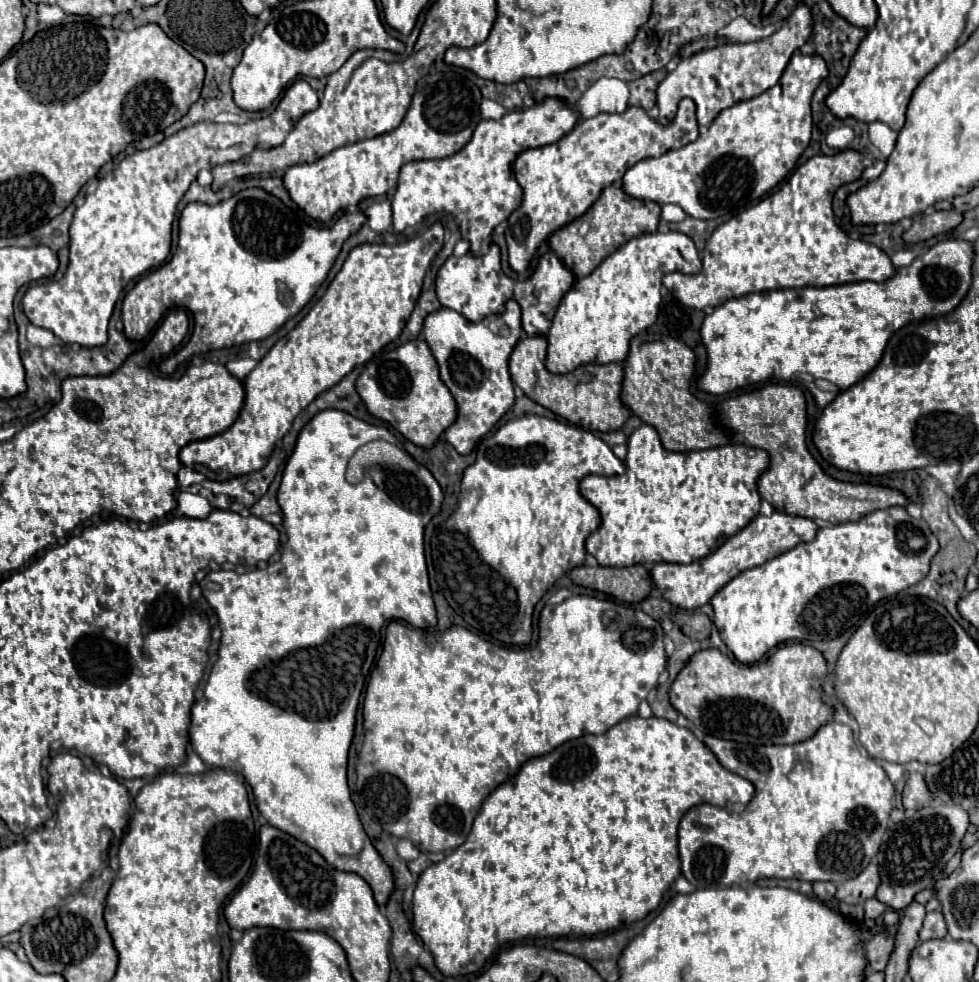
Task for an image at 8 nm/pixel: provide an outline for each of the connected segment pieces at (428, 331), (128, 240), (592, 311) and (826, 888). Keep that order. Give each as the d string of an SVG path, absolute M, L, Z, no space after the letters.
M508 301L502 315L492 315L478 323L468 321L452 309L440 309L424 319L422 335L438 361L440 379L458 403L458 417L444 431L444 437L458 453L468 455L514 405L514 383L508 373L508 359L522 337L522 309L516 301Z
M296 81L288 87L284 97L280 99L278 107L272 115L264 119L252 121L245 111L248 119L244 125L216 125L214 121L196 123L192 127L186 127L172 137L166 137L156 147L150 147L146 151L136 151L134 155L128 155L110 175L96 177L87 184L95 184L96 187L85 196L84 205L74 211L74 219L70 225L69 236L69 264L64 279L50 281L42 285L32 285L24 299L22 307L30 323L50 329L56 337L60 337L64 343L78 343L82 347L98 347L104 345L108 335L108 319L114 311L114 305L124 291L124 287L138 275L146 273L148 269L154 269L162 265L170 253L170 233L172 233L172 221L176 215L176 205L182 199L182 195L188 191L190 183L196 179L198 171L212 169L216 165L240 161L242 157L250 155L254 149L272 149L284 143L286 135L292 131L292 127L300 121L302 115L314 111L318 107L318 95L306 81Z
M646 233L630 239L588 277L578 279L564 295L564 301L560 301L550 333L546 335L546 369L564 375L586 363L622 363L630 351L630 339L656 323L662 277L672 271L694 275L700 269L702 261L696 247L684 233Z
M816 881L814 883L814 893L822 903L828 903L834 899L836 895L836 885L834 883L824 883L824 881Z

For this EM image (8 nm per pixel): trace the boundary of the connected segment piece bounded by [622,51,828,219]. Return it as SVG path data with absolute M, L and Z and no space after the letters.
M794 51L780 81L772 89L764 91L758 97L740 101L724 109L708 129L700 131L700 137L694 143L668 151L662 157L642 159L634 167L630 167L622 178L623 191L626 191L630 197L656 201L660 205L676 203L694 219L718 219L718 217L726 219L742 213L744 209L750 209L794 169L798 157L808 147L814 126L811 99L814 89L820 85L820 81L826 75L828 75L828 67L820 55L802 55L800 51Z

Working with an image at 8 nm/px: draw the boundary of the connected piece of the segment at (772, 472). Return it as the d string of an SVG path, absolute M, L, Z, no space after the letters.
M766 385L752 393L726 399L716 407L718 421L728 427L734 443L762 447L770 455L770 467L758 479L758 491L774 509L810 519L826 519L830 523L858 521L876 509L892 505L906 507L908 497L890 487L870 483L836 481L822 471L806 447L806 399L800 387Z

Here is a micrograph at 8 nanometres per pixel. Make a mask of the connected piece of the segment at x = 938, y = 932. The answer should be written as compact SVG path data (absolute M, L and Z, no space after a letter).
M940 911L926 913L926 917L924 917L924 925L922 925L922 929L920 929L920 941L940 939L940 937L948 937L948 931L946 931L942 913L940 913Z

